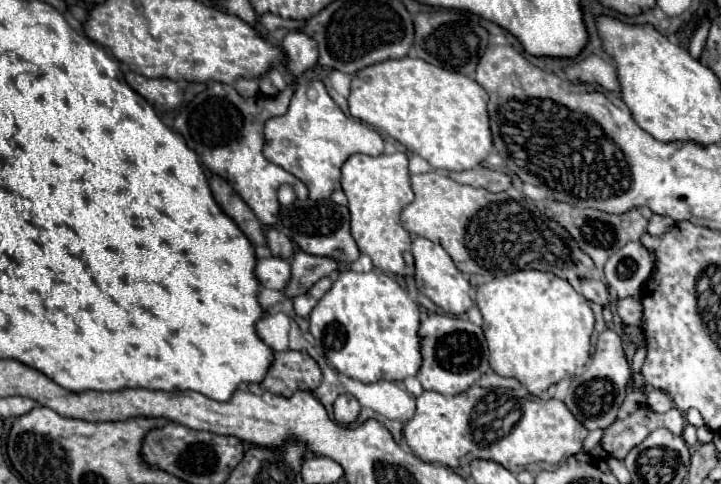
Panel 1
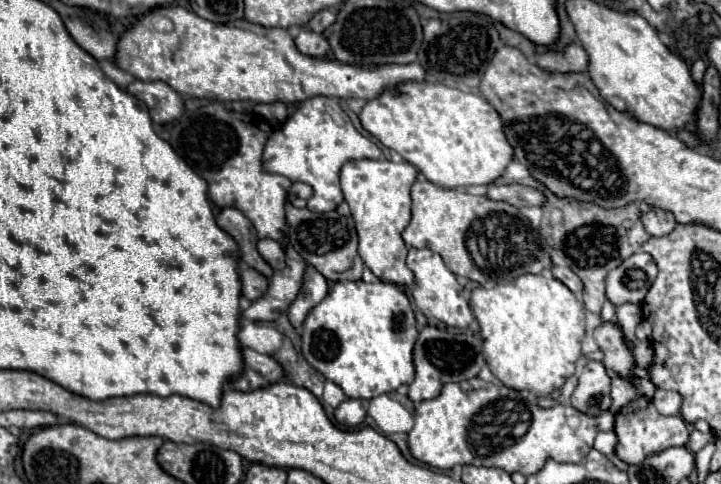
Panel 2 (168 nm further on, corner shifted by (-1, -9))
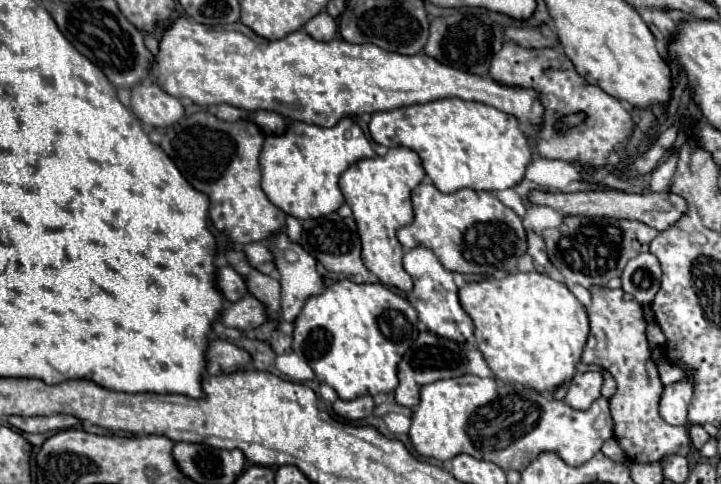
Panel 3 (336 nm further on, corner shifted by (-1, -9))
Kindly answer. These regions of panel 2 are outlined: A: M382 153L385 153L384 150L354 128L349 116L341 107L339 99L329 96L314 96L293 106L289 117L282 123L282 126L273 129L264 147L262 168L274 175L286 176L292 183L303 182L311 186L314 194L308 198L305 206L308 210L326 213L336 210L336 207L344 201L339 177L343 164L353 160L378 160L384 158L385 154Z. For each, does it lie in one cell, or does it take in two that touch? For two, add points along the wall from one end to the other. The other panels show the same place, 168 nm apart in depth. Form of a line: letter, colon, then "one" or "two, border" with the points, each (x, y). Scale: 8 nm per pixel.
A: one

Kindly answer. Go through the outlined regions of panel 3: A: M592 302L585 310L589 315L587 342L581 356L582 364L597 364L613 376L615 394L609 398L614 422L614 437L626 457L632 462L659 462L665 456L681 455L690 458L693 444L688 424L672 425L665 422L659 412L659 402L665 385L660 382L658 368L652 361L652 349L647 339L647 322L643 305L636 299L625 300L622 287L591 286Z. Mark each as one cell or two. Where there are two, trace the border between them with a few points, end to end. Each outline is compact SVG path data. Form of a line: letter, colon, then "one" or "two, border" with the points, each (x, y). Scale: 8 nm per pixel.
A: one

